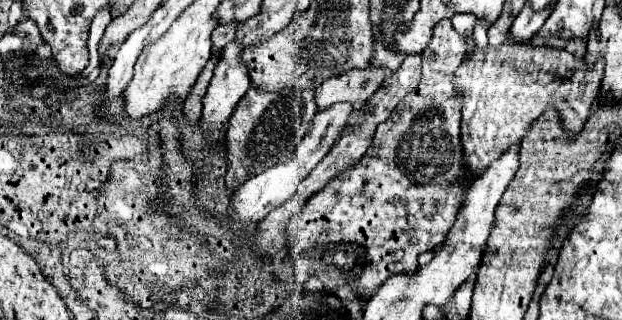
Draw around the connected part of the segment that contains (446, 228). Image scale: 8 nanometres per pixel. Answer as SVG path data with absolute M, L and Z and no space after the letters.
M451 19L439 21L433 29L429 45L421 53L423 77L417 89L407 93L407 97L395 107L393 115L377 125L373 145L371 149L367 149L361 161L349 167L339 177L335 177L319 193L315 193L295 217L297 229L287 231L293 259L297 259L301 253L317 245L327 247L333 243L351 243L365 247L363 269L353 285L353 295L357 299L365 301L371 295L375 295L377 287L383 285L395 273L415 273L419 267L417 257L441 245L455 223L457 211L461 207L459 197L463 195L463 191L459 191L459 187L451 187L449 183L453 179L459 179L459 175L463 177L465 167L459 139L461 99L453 91L453 77L455 69L461 65L463 55L465 55L465 39L453 29Z

